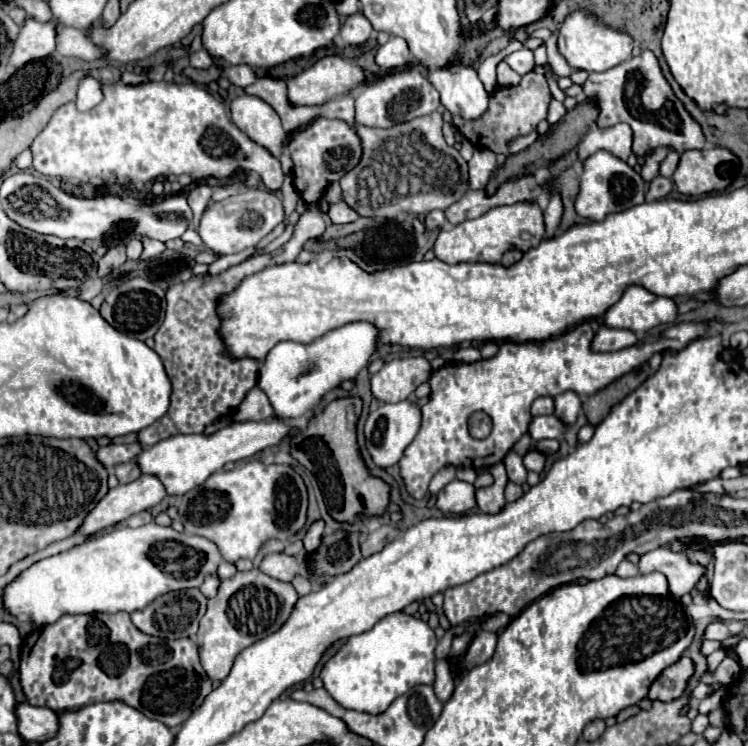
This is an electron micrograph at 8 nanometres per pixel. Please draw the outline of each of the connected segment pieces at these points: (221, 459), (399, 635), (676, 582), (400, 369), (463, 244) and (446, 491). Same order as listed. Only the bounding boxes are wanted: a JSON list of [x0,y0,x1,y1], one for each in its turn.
[[136,419,290,495],[320,613,438,715],[638,547,706,599],[372,357,432,403],[434,201,544,263],[436,481,476,515]]

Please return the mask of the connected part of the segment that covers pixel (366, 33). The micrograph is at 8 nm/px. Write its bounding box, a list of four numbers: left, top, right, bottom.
[342,15,372,45]

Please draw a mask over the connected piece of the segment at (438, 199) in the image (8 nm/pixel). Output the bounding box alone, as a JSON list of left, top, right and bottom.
[340,111,468,221]

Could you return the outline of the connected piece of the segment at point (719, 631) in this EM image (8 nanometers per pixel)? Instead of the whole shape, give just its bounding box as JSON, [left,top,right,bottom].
[704,621,732,641]

